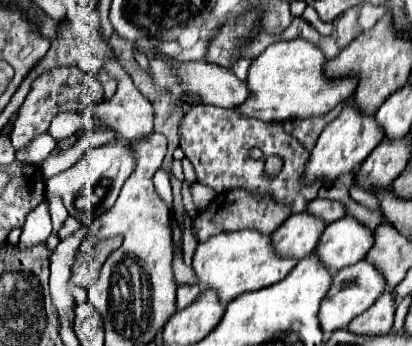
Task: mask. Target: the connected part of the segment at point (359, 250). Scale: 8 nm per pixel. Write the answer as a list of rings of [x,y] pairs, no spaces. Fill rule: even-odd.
[[[342,217],[324,229],[314,253],[324,267],[330,271],[340,271],[342,267],[364,259],[370,245],[372,231],[354,217]]]

